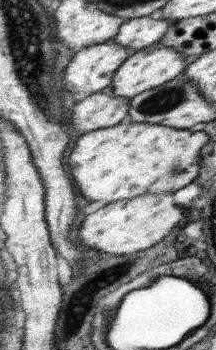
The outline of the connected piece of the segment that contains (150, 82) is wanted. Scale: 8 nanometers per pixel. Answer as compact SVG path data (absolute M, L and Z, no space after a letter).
M162 44L150 46L136 53L120 66L114 75L112 88L116 95L133 99L145 90L171 82L189 68L182 52Z

